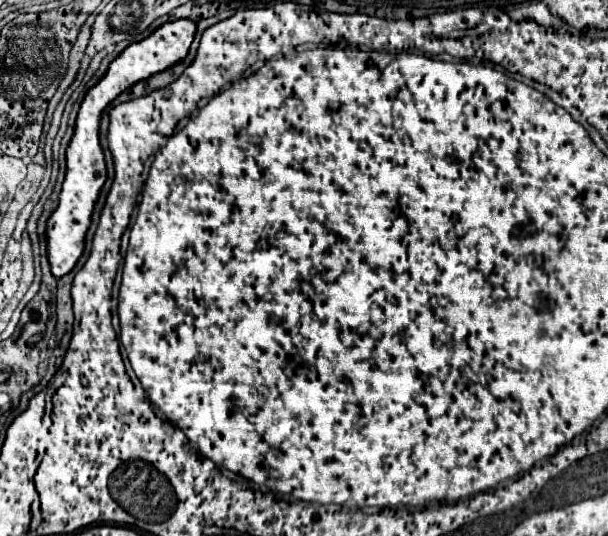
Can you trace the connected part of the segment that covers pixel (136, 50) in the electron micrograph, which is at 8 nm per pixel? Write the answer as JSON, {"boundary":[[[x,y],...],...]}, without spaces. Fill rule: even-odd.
{"boundary":[[[176,19],[176,21],[168,21],[168,23],[160,25],[146,39],[128,45],[118,57],[114,57],[112,63],[108,65],[108,71],[104,73],[104,77],[92,89],[86,91],[84,101],[78,111],[78,117],[76,117],[74,135],[66,149],[66,179],[62,183],[60,203],[58,203],[56,211],[46,221],[46,255],[48,255],[50,271],[54,277],[66,275],[80,259],[82,249],[84,249],[84,235],[90,227],[90,215],[92,215],[94,203],[98,199],[98,193],[106,181],[104,153],[102,153],[102,147],[98,141],[100,113],[114,97],[118,97],[130,85],[144,81],[148,77],[152,77],[154,73],[160,73],[162,69],[168,69],[174,63],[178,63],[180,59],[184,59],[190,49],[190,43],[194,39],[194,31],[196,31],[196,23],[190,19]]]}

